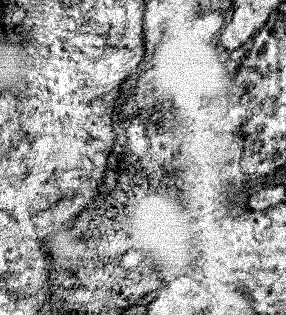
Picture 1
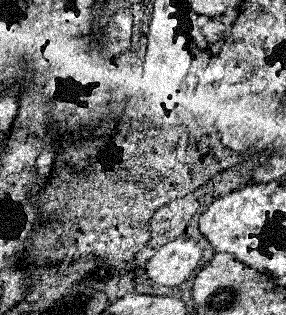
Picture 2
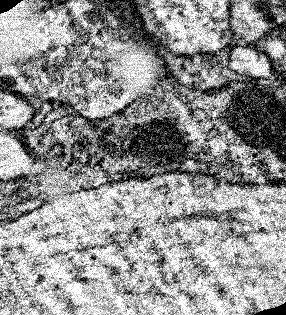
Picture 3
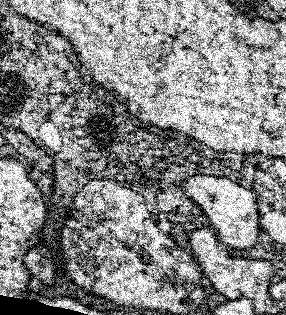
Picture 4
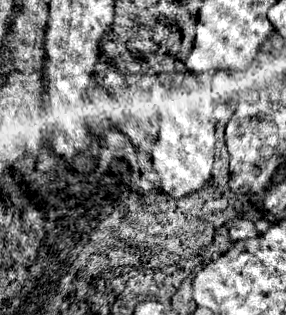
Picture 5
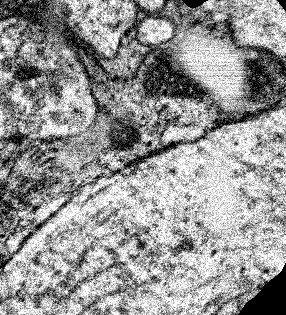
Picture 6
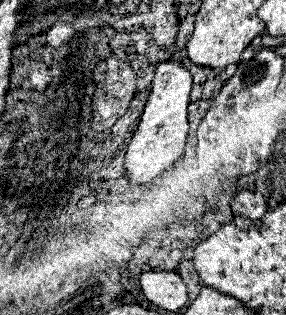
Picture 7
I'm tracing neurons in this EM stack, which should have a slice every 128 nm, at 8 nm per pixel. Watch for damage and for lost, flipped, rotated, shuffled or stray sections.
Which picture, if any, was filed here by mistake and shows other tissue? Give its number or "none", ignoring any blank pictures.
none

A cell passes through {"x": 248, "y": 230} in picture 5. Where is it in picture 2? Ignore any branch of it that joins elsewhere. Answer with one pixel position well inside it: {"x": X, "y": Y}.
{"x": 274, "y": 169}

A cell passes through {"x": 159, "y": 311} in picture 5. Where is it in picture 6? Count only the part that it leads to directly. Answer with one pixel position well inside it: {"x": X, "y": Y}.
{"x": 155, "y": 29}

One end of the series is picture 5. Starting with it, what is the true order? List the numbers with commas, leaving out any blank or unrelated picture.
5, 7, 2, 1, 4, 3, 6

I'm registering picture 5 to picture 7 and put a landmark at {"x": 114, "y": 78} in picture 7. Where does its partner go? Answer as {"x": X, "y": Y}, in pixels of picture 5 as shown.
{"x": 113, "y": 81}

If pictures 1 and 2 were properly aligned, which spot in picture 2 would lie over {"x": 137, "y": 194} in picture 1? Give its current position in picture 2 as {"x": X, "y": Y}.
{"x": 146, "y": 152}

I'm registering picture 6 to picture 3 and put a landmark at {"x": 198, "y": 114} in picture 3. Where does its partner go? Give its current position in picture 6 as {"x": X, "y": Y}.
{"x": 141, "y": 99}

